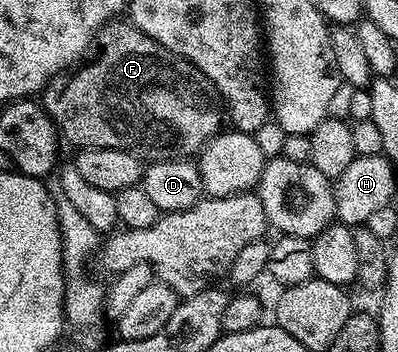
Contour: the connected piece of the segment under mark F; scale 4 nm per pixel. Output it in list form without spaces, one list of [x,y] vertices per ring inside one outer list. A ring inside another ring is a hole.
[[[111,21],[102,26],[98,30],[96,36],[96,51],[98,47],[98,56],[91,61],[87,67],[79,66],[73,72],[74,76],[67,81],[62,87],[62,79],[55,77],[42,88],[40,92],[40,106],[55,127],[58,129],[59,136],[63,140],[66,139],[74,146],[74,149],[84,147],[99,147],[100,149],[120,149],[124,153],[132,153],[137,159],[143,161],[157,161],[160,159],[190,159],[197,156],[198,152],[205,147],[207,141],[213,139],[215,135],[223,130],[224,124],[224,107],[220,102],[220,96],[217,89],[208,81],[208,77],[202,71],[197,71],[187,59],[180,58],[179,55],[173,55],[168,49],[164,49],[164,45],[160,45],[156,41],[152,41],[152,37],[148,37],[140,29],[136,29],[133,23],[129,21]]]

